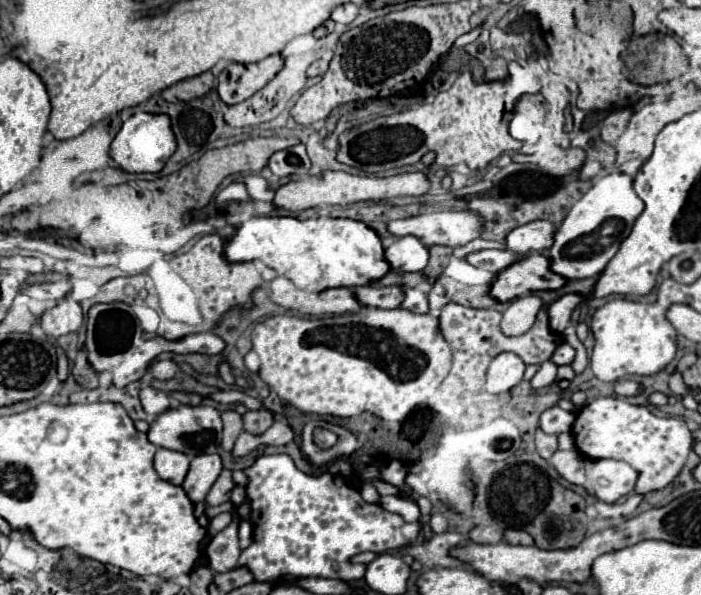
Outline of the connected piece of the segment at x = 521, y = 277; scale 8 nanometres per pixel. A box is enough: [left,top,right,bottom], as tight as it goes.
[490,254,566,302]

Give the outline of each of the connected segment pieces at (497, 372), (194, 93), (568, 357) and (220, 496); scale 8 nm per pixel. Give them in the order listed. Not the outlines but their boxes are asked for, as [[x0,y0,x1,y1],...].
[[486,352,526,394],[162,72,216,102],[550,342,574,366],[206,470,234,506]]

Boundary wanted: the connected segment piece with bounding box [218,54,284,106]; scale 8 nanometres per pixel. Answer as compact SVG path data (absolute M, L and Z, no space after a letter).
M280 54L268 56L256 64L230 64L218 78L218 94L222 102L238 104L264 88L284 66Z

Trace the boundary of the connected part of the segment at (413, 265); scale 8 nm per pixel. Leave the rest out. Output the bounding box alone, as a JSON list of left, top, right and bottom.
[384,236,428,272]

